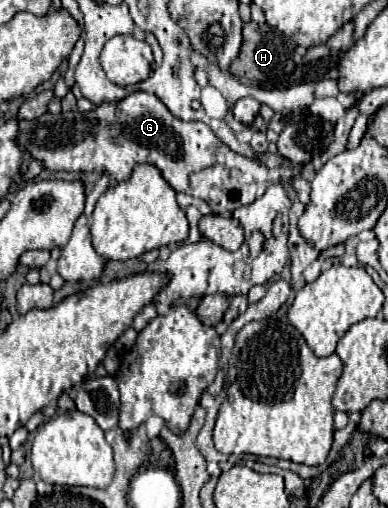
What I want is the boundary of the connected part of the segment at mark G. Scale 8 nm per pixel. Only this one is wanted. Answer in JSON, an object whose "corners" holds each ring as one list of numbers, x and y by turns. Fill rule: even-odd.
{"corners":[[133,92,121,102,103,102,93,112,61,112,61,114,53,116,47,112,35,120,19,120,17,144,23,150,27,150,35,160,39,160,45,170,101,172,121,182,131,176,131,170,135,164,149,162,149,164,155,164,163,172,165,180,171,184,175,192,185,192,199,200,205,200,213,208,215,214,233,212,235,208,251,204,253,200,261,198,263,192,271,184,293,180,297,176,297,170,301,168,299,164,277,164,275,168,269,168,261,160,241,156,233,152,229,146,225,146,205,122,197,122,197,120,185,122,185,120,175,118,167,110,167,106,155,94,149,94,149,92],[111,134,121,136,123,144,111,144,109,142]]}

